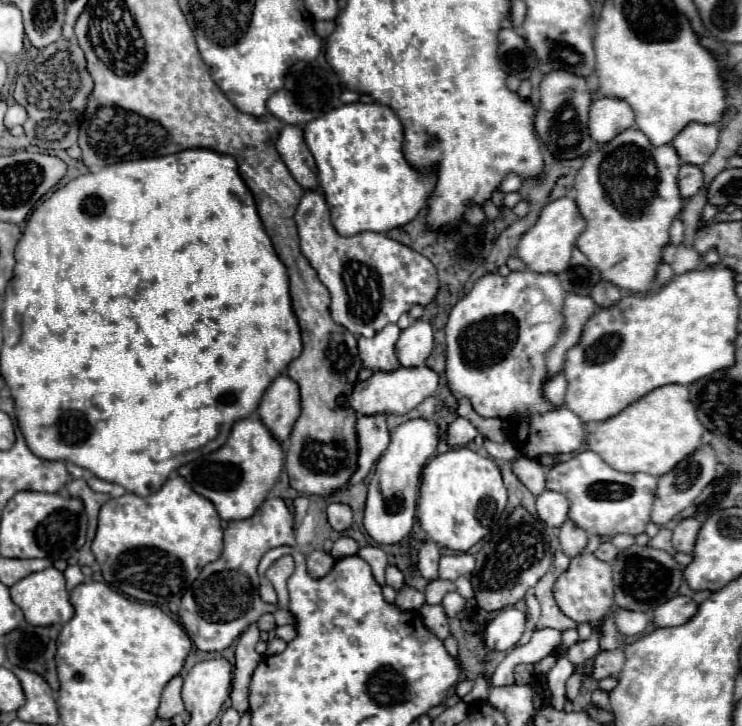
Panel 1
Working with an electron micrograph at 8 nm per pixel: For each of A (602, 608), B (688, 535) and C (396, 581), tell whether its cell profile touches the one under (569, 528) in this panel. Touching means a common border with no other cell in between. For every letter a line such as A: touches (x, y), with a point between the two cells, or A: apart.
A: touches (579, 554)
B: apart
C: apart

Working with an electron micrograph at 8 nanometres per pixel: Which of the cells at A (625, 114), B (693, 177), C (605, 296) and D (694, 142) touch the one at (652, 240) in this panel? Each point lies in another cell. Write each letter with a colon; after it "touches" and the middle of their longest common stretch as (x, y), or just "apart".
A: touches (616, 135)
B: touches (677, 183)
C: touches (614, 284)
D: touches (676, 152)

